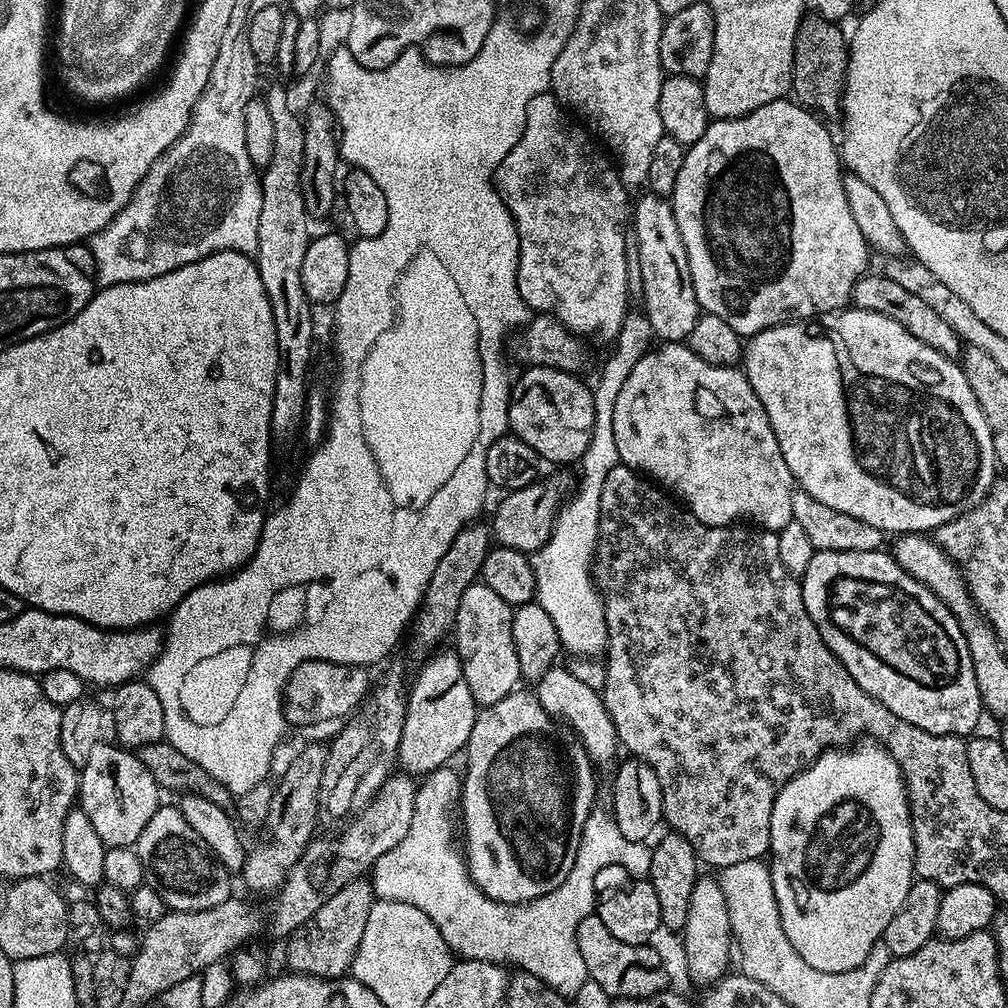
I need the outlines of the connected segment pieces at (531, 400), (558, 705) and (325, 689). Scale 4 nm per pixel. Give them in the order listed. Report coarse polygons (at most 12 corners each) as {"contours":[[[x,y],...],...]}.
{"contours":[[[525,367],[508,403],[511,435],[541,461],[575,465],[590,446],[591,387]],[[571,669],[535,683],[539,704],[573,733],[595,765],[620,748],[603,695]],[[308,660],[284,690],[292,727],[351,715],[372,688],[363,665]]]}

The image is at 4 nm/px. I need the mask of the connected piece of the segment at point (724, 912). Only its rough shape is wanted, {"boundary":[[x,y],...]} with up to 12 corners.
{"boundary":[[697,875],[682,930],[696,984],[729,971],[734,937],[715,875]]}

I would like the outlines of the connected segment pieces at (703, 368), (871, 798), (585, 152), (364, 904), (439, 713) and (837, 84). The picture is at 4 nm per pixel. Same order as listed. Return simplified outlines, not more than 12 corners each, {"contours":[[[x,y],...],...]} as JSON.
{"contours":[[[661,343],[620,463],[698,522],[779,534],[794,481],[739,367]],[[871,738],[776,795],[770,867],[806,966],[849,972],[916,871]],[[530,98],[494,177],[518,294],[581,338],[625,314],[630,192]],[[352,878],[287,937],[296,974],[343,977],[373,903]],[[455,651],[406,695],[399,767],[413,778],[468,746],[478,705]],[[808,14],[794,42],[791,95],[824,118],[844,103],[850,40]]]}

